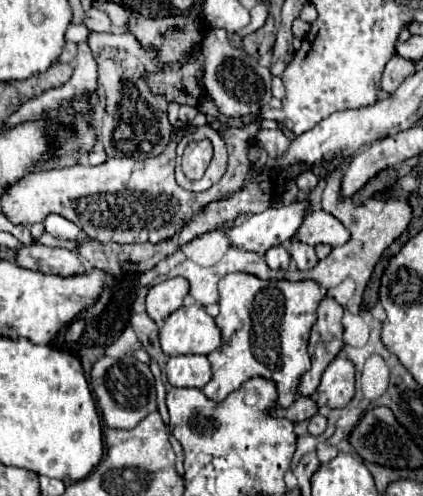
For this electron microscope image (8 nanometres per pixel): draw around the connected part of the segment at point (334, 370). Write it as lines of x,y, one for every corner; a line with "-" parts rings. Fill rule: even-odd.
337,356
321,376
321,384
315,392
319,408
345,408
355,394
355,368
353,364

